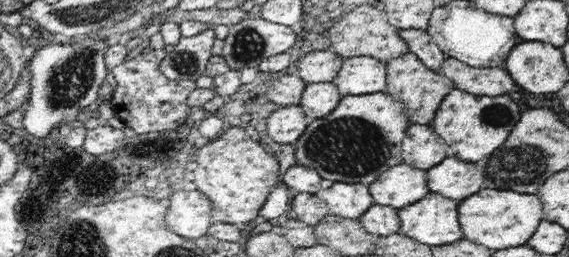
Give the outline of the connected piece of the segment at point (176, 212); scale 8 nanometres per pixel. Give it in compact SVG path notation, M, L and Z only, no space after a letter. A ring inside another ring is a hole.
M194 191L192 197L178 197L178 205L165 212L170 230L192 241L205 236L214 222L208 201L200 195L200 191Z

